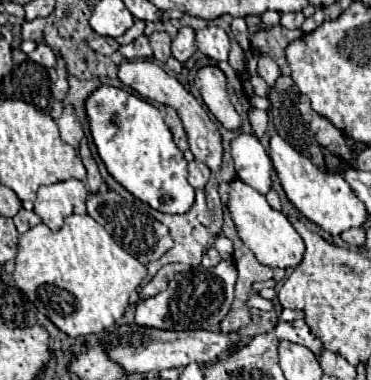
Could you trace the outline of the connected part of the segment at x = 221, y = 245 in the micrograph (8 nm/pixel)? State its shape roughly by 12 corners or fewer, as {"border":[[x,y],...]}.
{"border":[[218,237],[214,247],[222,259],[232,259],[230,239]]}

